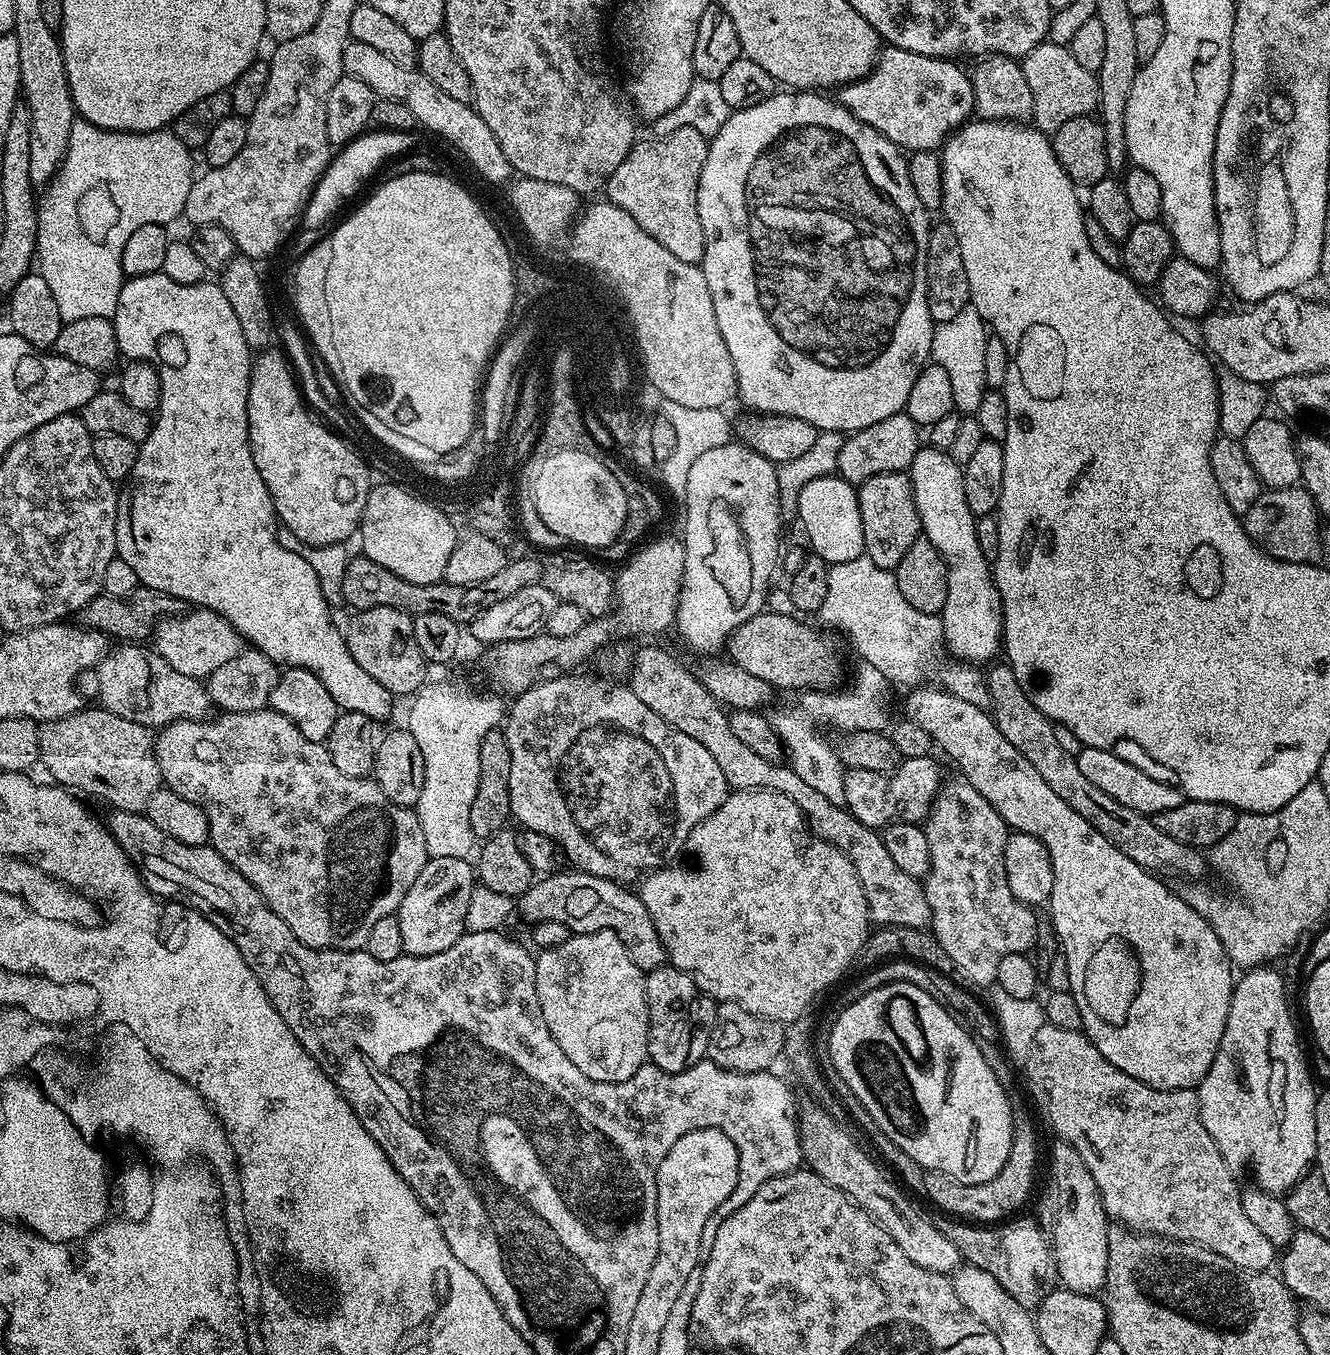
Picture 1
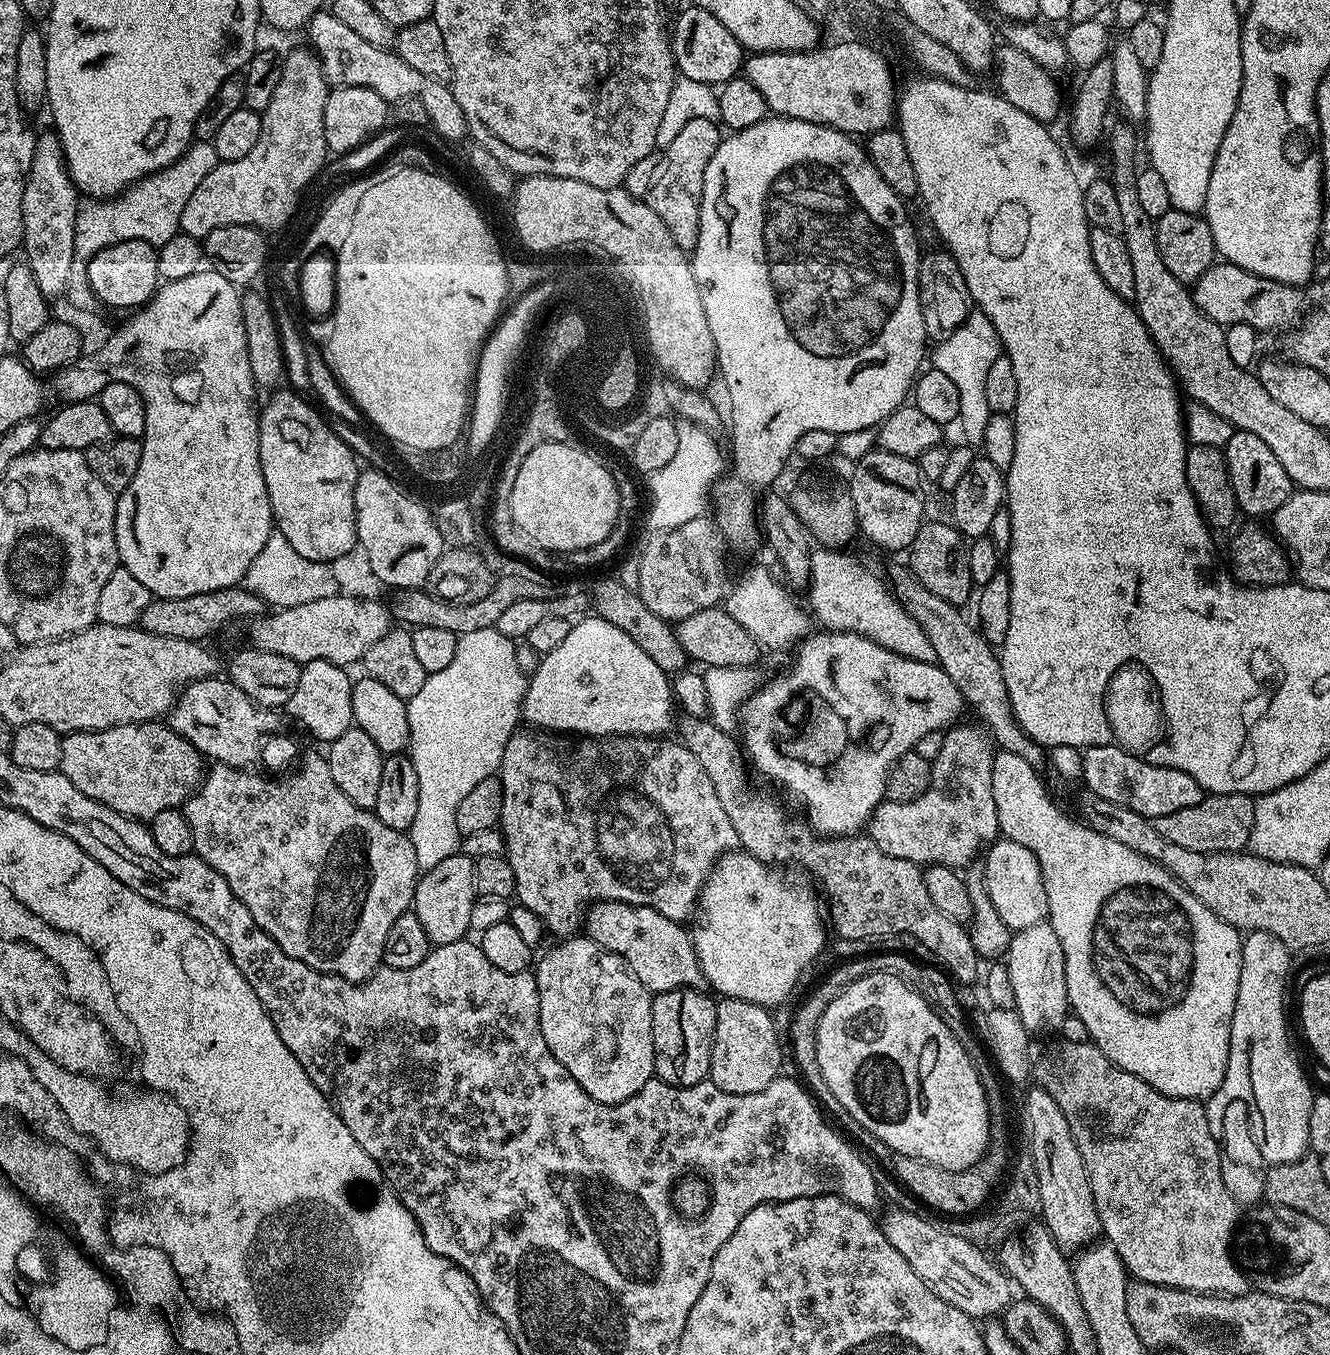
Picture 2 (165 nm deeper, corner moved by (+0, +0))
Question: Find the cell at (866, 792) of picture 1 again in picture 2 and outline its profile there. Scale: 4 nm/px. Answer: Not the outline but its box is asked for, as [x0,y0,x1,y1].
[866,722,1000,867]

